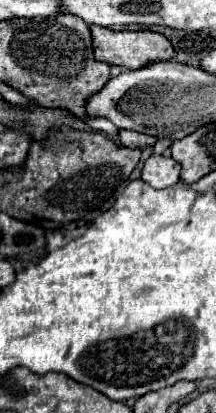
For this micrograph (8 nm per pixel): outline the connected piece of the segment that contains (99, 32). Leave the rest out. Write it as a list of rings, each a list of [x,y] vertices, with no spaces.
[[[90,26],[94,56],[100,62],[124,66],[128,70],[144,68],[152,62],[172,60],[174,48],[158,32],[140,30],[140,32],[114,32],[102,26]]]

